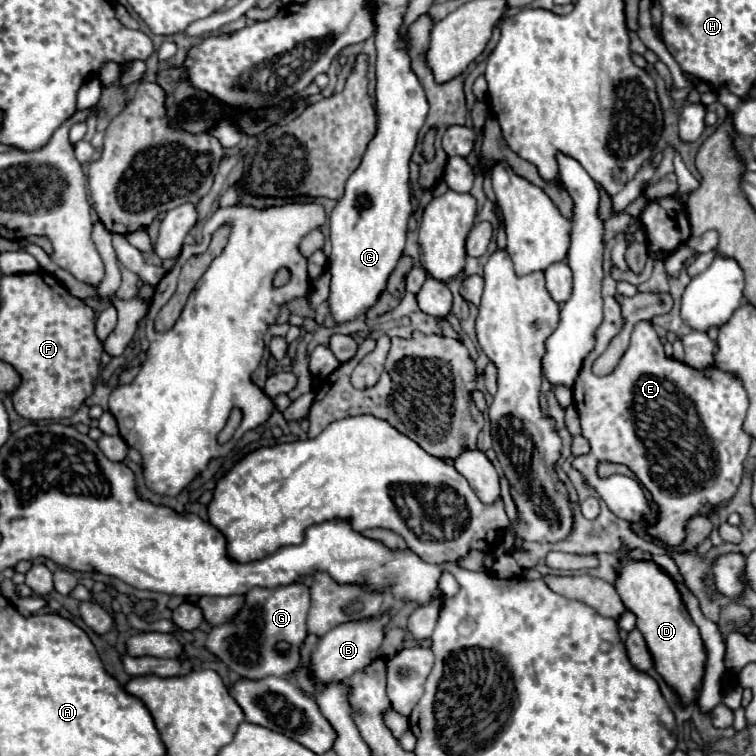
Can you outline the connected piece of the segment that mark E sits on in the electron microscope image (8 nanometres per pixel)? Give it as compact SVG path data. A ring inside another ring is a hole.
M604 297L604 327L596 329L596 345L584 359L582 371L574 383L574 405L580 415L582 435L590 443L588 455L574 457L572 467L578 469L588 487L596 489L598 463L620 463L626 465L638 481L650 491L652 501L658 505L658 517L646 527L646 533L668 547L680 547L686 539L686 527L692 517L704 515L730 501L742 479L742 463L748 455L752 437L744 431L744 415L748 411L748 395L740 379L718 367L706 367L704 371L694 369L674 357L664 355L658 333L650 321L640 321L630 337L630 345L622 355L618 367L604 377L592 373L592 363L602 355L610 339L620 331L622 315L620 305L614 297Z

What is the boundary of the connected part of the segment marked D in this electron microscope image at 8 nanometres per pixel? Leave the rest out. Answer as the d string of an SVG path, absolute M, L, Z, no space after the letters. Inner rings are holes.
M622 557L620 561L622 567L618 571L616 589L626 609L638 617L636 627L644 635L644 641L650 649L658 675L678 693L680 703L686 707L696 701L698 687L704 677L706 649L700 637L700 629L690 619L674 581L666 573L662 573L654 561L640 561L626 557Z

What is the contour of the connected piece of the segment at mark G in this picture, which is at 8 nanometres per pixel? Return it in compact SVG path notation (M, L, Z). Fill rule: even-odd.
M292 583L276 589L266 587L254 587L246 593L246 603L238 611L238 615L220 625L214 627L208 635L206 647L220 657L228 669L238 673L240 677L248 679L262 679L268 675L278 677L290 677L292 671L298 665L298 649L308 633L306 629L306 613L310 607L310 595L308 587L302 583ZM286 641L290 643L290 653L280 655L276 651L276 643Z

